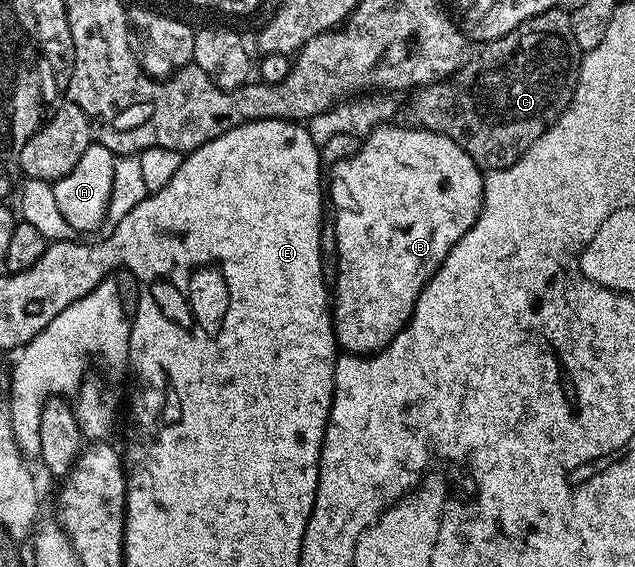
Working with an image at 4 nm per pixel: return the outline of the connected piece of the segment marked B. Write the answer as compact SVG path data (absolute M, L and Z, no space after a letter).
M377 125L371 132L363 136L356 152L333 163L330 167L332 176L329 179L327 176L326 179L330 207L331 210L332 207L336 210L334 226L337 235L337 275L330 287L332 321L336 324L336 342L339 350L350 355L375 355L376 352L388 346L388 342L412 320L412 314L422 289L432 280L434 273L442 265L442 261L446 261L450 249L454 249L454 245L459 239L463 235L467 235L468 230L474 225L474 221L478 221L484 200L485 172L470 157L470 153L466 153L466 149L462 149L462 145L450 141L450 137L439 135L433 131L425 131L416 125L411 125L412 127L384 126Z

